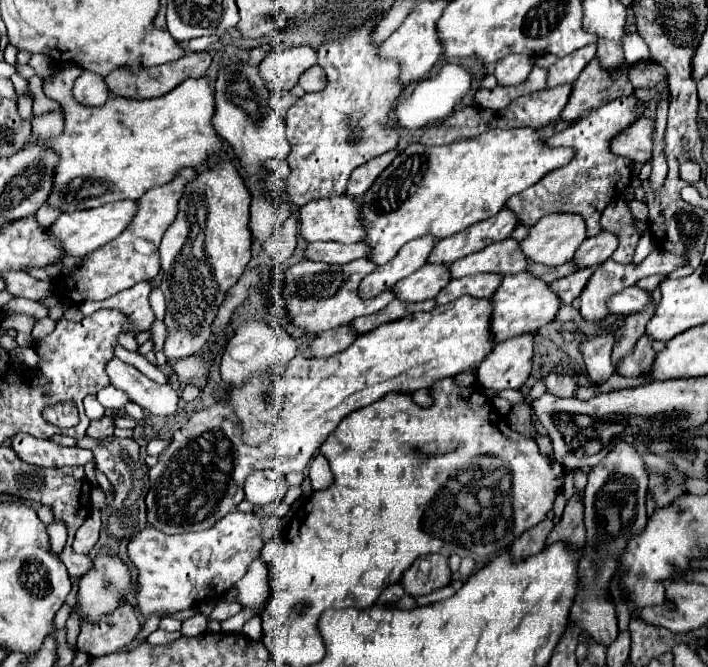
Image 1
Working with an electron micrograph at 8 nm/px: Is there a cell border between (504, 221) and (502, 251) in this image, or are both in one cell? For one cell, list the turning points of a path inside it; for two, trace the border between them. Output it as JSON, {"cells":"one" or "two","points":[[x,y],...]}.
{"cells":"two","points":[[449,265],[464,256],[468,256],[468,254],[480,252],[486,246],[501,242],[510,237]]}

